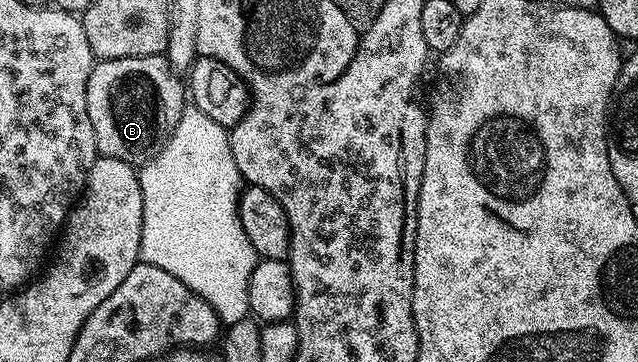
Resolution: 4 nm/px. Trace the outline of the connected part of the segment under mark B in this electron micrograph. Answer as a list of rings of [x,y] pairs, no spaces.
[[[163,54],[137,56],[136,58],[105,58],[96,61],[87,85],[87,107],[89,120],[93,123],[96,151],[104,158],[125,160],[130,166],[139,168],[150,162],[171,138],[185,109],[185,86],[175,78]]]

